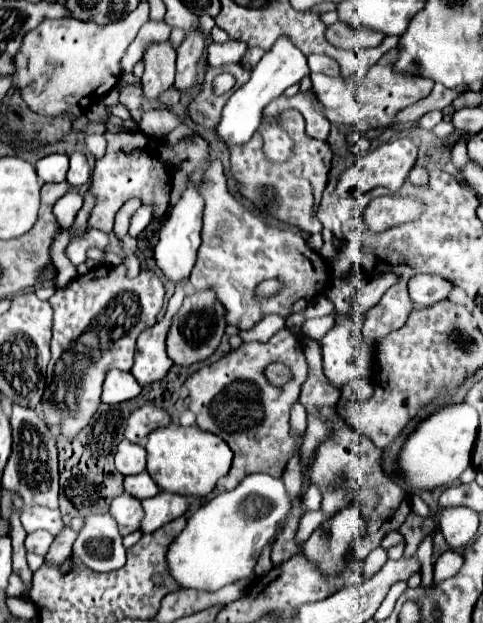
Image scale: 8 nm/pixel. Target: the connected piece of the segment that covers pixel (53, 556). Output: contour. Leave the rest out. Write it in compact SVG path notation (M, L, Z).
M64 528L60 532L60 536L54 540L54 544L50 546L48 554L46 554L46 560L50 562L62 562L66 560L70 554L72 554L72 542L76 540L76 532L72 528Z

